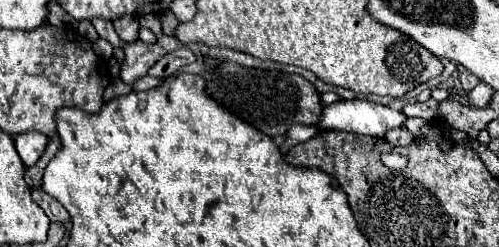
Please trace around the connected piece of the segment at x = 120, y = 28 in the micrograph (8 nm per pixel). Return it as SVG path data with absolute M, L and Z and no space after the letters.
M121 16L115 22L115 32L123 42L135 42L139 32L139 20L135 16Z

